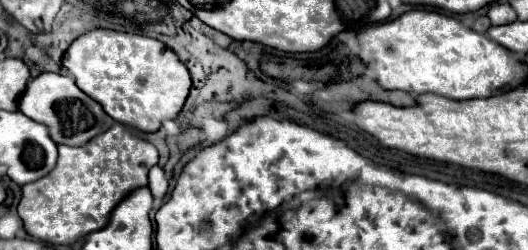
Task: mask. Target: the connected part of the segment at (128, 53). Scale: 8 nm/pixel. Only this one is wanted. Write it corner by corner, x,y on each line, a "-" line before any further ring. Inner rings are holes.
91,30
67,48
63,56
63,66
75,76
77,86
97,100
103,110
117,122
137,128
141,132
157,132
163,120
173,120
177,118
179,110
185,104
185,98
191,88
191,78
187,68
179,62
173,50
169,50
163,42
139,36
139,34
129,34
129,32
115,32
115,30

